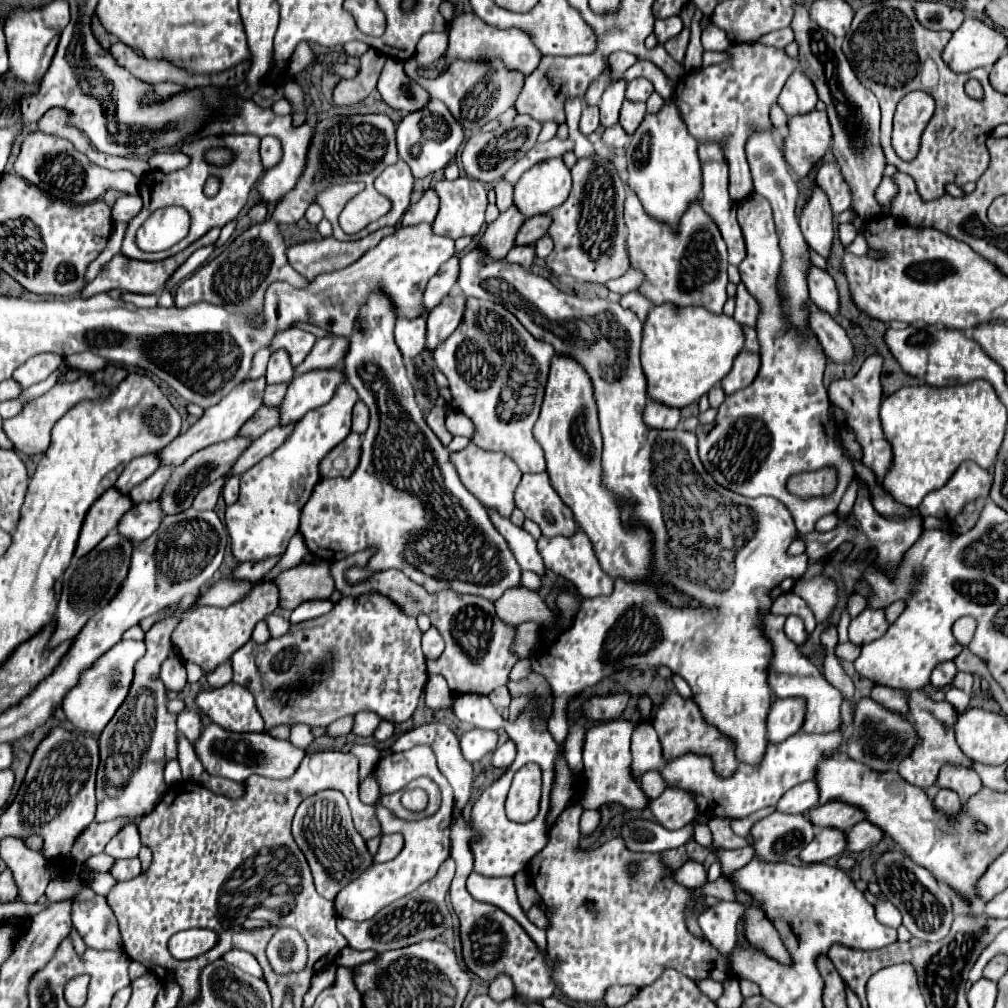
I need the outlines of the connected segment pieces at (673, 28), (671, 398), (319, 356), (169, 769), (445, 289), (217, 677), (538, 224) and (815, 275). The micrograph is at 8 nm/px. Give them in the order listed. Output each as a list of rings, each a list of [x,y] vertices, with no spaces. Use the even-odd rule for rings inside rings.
[[[668,17],[668,19],[658,19],[654,25],[654,35],[660,45],[664,45],[668,39],[676,37],[682,31],[682,21],[680,17]]]
[[[654,307],[644,323],[640,357],[648,379],[648,395],[664,405],[682,409],[724,379],[740,349],[744,349],[744,329],[734,317],[708,313],[708,309],[700,307]]]
[[[328,335],[316,341],[314,349],[310,351],[310,355],[304,359],[304,363],[300,363],[294,373],[302,375],[314,369],[332,369],[332,367],[340,367],[340,361],[344,361],[344,349],[348,349],[348,339],[346,337],[336,337],[336,335]]]
[[[168,761],[166,763],[164,767],[164,779],[169,786],[181,781],[182,774],[178,761]]]
[[[454,255],[442,265],[442,269],[438,269],[438,273],[432,277],[432,281],[424,291],[422,303],[426,305],[428,311],[432,311],[452,291],[452,287],[458,281],[458,275],[460,275],[460,259],[458,255]]]
[[[224,661],[222,665],[218,665],[214,671],[206,673],[206,681],[210,683],[210,687],[220,687],[232,681],[232,667],[230,661]]]
[[[544,215],[544,217],[528,217],[524,221],[524,225],[518,231],[516,237],[516,245],[530,245],[536,243],[540,237],[544,237],[548,233],[548,225],[552,223],[552,215]]]
[[[810,267],[808,289],[810,289],[810,299],[818,309],[824,309],[824,313],[830,313],[832,317],[838,315],[840,311],[838,289],[834,285],[834,279],[826,271]]]

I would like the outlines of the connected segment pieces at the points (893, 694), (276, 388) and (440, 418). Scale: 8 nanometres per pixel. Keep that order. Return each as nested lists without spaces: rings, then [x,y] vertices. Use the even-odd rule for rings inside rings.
[[[876,685],[870,693],[870,697],[878,703],[882,703],[884,707],[898,711],[898,713],[908,713],[908,705],[906,705],[906,695],[896,691],[896,689],[888,689],[888,687],[880,687]]]
[[[286,383],[280,385],[268,385],[264,391],[264,405],[280,405],[280,401],[284,401],[284,393],[286,393]]]
[[[434,407],[434,409],[430,409],[430,413],[428,413],[428,417],[426,417],[426,423],[428,423],[428,427],[434,431],[434,435],[442,441],[442,445],[448,447],[448,443],[452,441],[452,435],[448,433],[448,429],[446,429],[446,425],[444,425],[444,417],[446,417],[444,409],[442,409],[442,407]]]

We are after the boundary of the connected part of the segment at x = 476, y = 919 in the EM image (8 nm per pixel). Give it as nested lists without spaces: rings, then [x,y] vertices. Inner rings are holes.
[[[462,816],[451,827],[450,856],[456,863],[456,875],[450,885],[450,901],[456,915],[460,917],[460,937],[464,949],[462,953],[472,955],[472,973],[490,973],[490,981],[500,973],[510,975],[516,987],[516,999],[520,999],[522,1003],[534,1003],[544,997],[552,997],[552,993],[556,991],[556,983],[552,981],[552,967],[548,965],[538,945],[528,937],[518,921],[508,917],[508,913],[496,909],[494,905],[472,899],[472,895],[466,891],[466,879],[472,873],[472,853],[470,827]]]

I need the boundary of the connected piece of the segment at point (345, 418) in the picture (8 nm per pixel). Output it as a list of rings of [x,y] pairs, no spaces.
[[[342,383],[326,405],[312,409],[296,423],[292,435],[274,453],[240,475],[240,497],[226,507],[226,529],[238,561],[260,561],[262,557],[282,555],[286,551],[290,537],[298,531],[302,507],[320,481],[318,463],[350,433],[350,415],[356,401],[358,393],[352,385]]]

